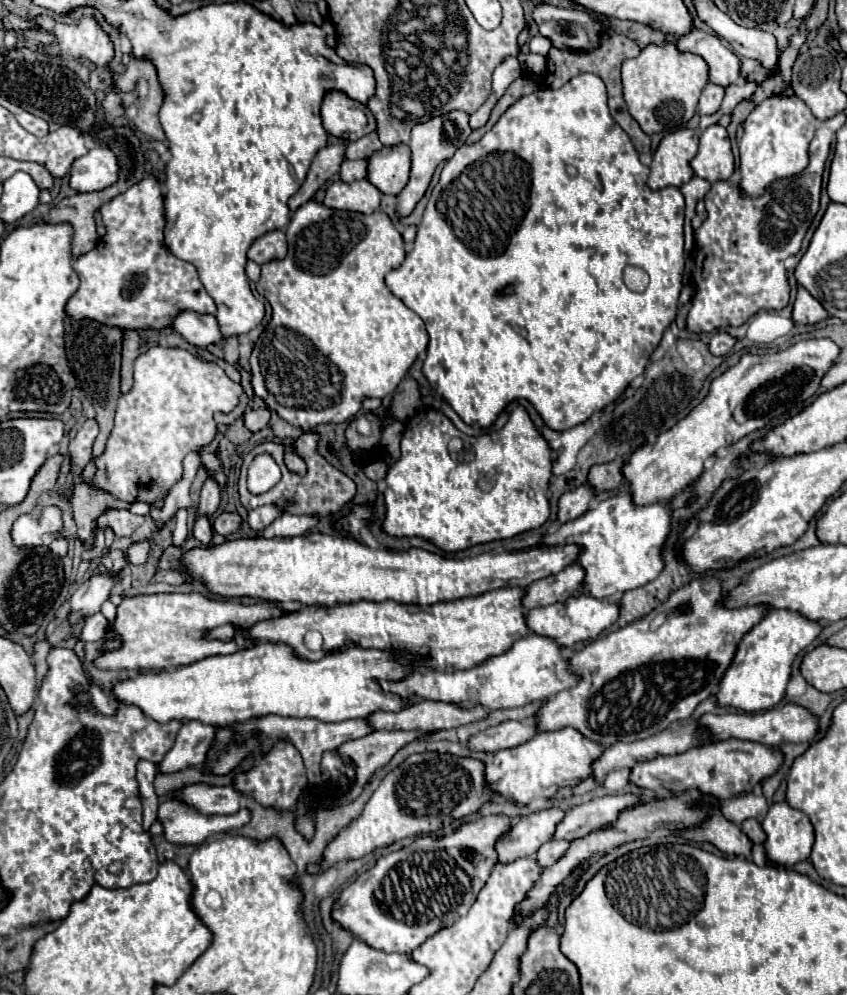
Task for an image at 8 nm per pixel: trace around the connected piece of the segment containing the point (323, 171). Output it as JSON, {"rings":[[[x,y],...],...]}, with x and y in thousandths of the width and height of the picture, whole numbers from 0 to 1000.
{"rings":[[[406,144],[387,146],[387,148],[375,152],[375,156],[371,158],[371,164],[368,164],[368,168],[364,172],[364,178],[361,178],[359,186],[352,190],[352,194],[347,198],[342,198],[340,210],[345,214],[352,208],[357,208],[361,202],[366,202],[371,198],[371,194],[401,172],[404,154],[406,154]]]}

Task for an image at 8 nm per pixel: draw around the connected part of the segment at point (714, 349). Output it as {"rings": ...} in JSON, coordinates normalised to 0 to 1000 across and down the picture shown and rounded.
{"rings":[[[850,333],[850,335],[845,335],[845,337],[838,341],[838,355],[855,359],[855,357],[867,349],[867,345],[869,345],[867,339],[862,339],[860,335]]]}

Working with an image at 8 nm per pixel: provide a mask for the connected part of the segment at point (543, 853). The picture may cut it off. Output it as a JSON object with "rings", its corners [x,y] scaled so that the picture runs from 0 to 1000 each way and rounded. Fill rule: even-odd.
{"rings":[[[647,845],[647,847],[642,847],[633,857],[635,869],[640,873],[649,871],[659,861],[664,861],[664,857],[671,853],[671,849],[673,849],[673,845]]]}

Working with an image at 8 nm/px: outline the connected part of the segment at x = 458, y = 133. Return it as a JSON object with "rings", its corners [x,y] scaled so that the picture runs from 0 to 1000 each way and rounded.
{"rings":[[[531,112],[527,116],[510,118],[508,122],[486,128],[486,140],[484,140],[486,172],[484,172],[482,186],[470,196],[470,216],[482,216],[491,208],[491,204],[498,200],[498,196],[503,194],[503,190],[508,186],[508,180],[512,176],[512,170],[522,162],[531,160],[536,156],[536,152],[550,144],[550,140],[553,140],[555,134],[557,134],[557,130],[553,126],[553,116],[548,112]]]}

